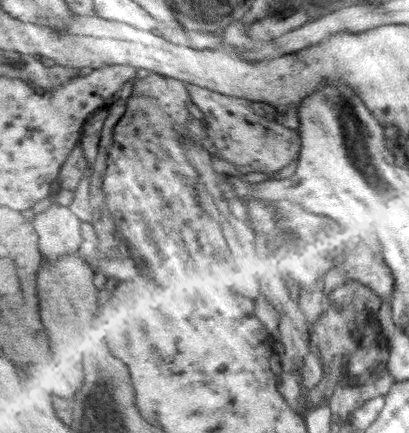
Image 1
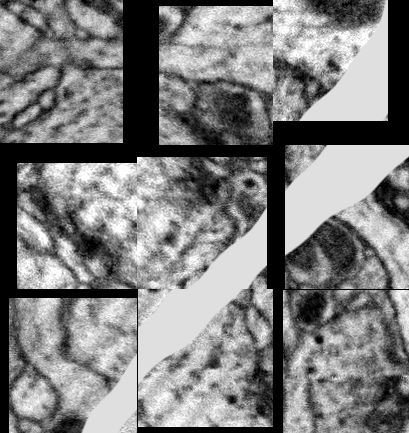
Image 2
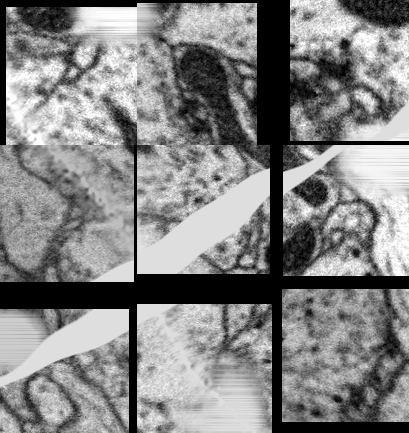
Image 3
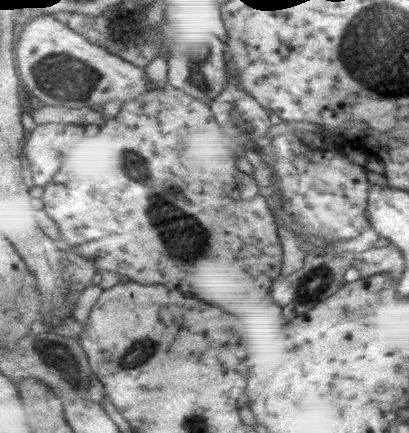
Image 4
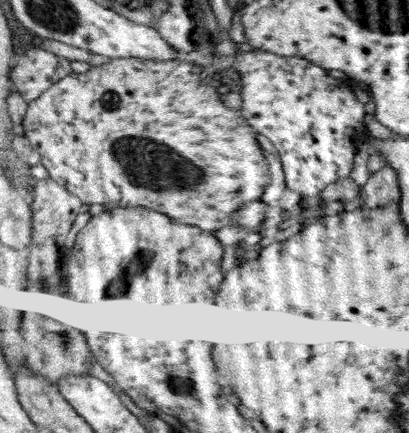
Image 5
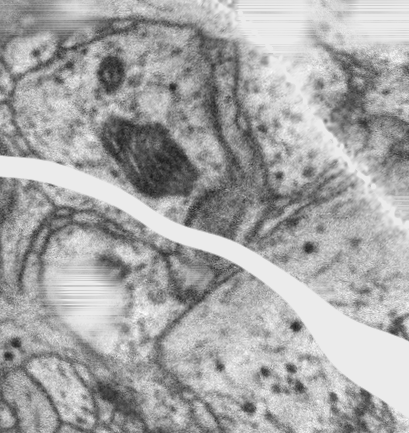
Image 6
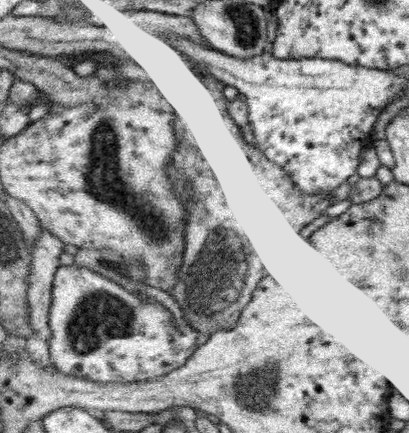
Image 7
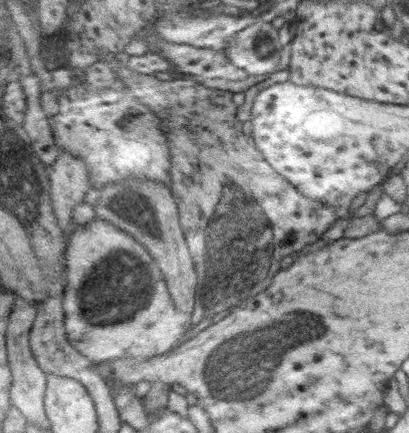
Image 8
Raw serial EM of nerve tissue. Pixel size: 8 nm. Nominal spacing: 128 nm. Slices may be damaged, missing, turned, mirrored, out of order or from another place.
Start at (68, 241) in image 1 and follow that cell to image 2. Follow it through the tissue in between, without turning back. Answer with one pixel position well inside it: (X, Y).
(37, 234)

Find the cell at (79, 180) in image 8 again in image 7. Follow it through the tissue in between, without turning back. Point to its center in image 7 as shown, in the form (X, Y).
(46, 255)

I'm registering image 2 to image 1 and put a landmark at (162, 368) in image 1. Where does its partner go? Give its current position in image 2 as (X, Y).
(162, 374)

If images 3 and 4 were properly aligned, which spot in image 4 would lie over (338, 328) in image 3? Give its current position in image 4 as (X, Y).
(353, 369)

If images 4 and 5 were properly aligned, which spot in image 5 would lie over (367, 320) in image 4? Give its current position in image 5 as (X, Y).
(359, 272)

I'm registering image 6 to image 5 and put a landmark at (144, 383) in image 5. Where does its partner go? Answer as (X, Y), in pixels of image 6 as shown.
(102, 368)

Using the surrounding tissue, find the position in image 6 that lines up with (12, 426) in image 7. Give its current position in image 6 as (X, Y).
(2, 372)

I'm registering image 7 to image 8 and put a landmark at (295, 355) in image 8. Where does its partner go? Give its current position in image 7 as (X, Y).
(309, 366)

